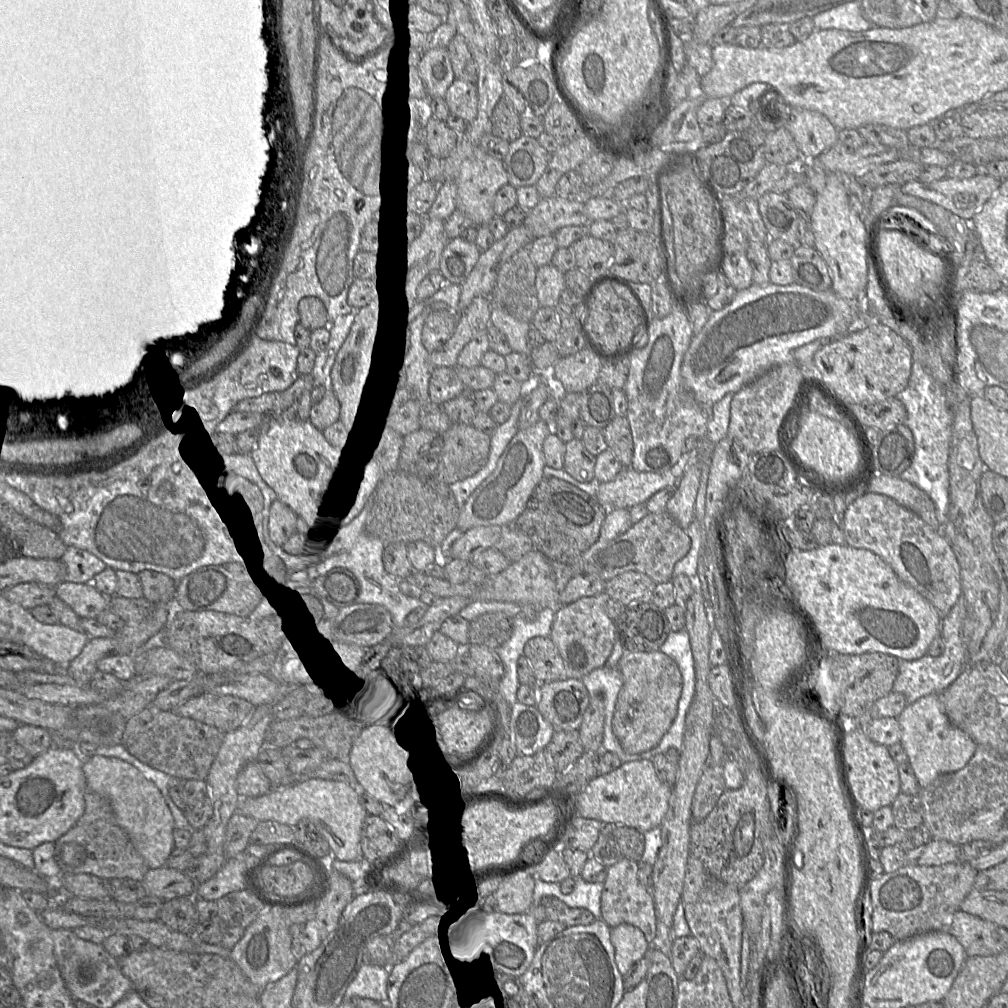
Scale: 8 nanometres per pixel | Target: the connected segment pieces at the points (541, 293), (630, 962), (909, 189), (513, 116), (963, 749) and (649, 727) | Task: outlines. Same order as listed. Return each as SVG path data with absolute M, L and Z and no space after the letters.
M551 263L543 265L537 269L535 286L540 306L555 308L566 288L565 274Z
M629 923L612 927L610 939L615 949L617 967L623 977L646 954L650 947L644 933Z
M976 175L967 179L946 177L931 183L914 180L901 186L904 193L928 200L971 221L996 193L1001 182L990 175Z
M504 93L491 115L491 133L509 143L522 135L520 115Z
M941 693L928 694L908 704L897 719L901 730L899 743L906 751L908 762L922 789L940 775L953 773L965 767L975 753L976 742L951 724L946 716Z
M660 650L624 652L618 669L623 684L614 708L612 730L625 753L642 753L656 747L672 725L682 693L682 675L677 663Z

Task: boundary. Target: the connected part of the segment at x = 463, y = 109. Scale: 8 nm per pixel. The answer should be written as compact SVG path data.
M455 79L445 95L450 114L463 119L467 124L474 121L478 110L476 84Z

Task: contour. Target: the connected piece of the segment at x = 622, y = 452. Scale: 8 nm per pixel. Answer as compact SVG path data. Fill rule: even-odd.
M615 417L603 429L608 448L617 456L624 468L631 468L633 437L626 417Z

